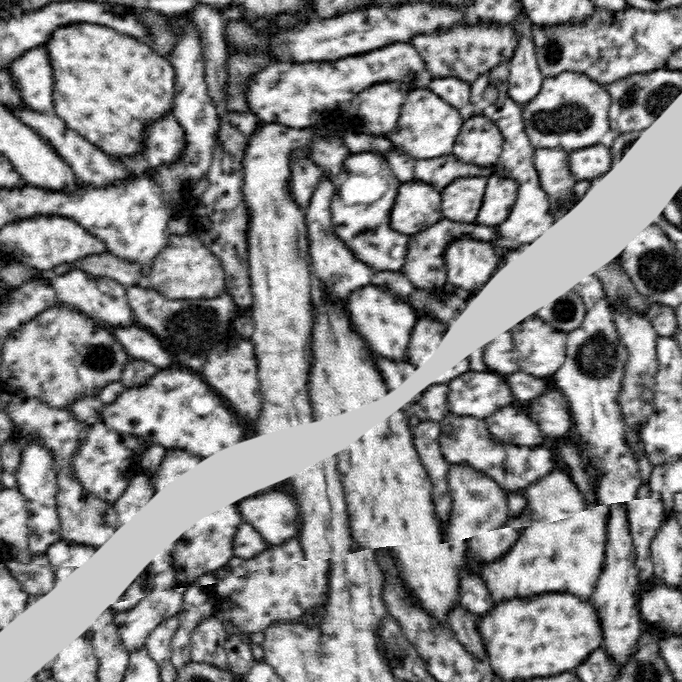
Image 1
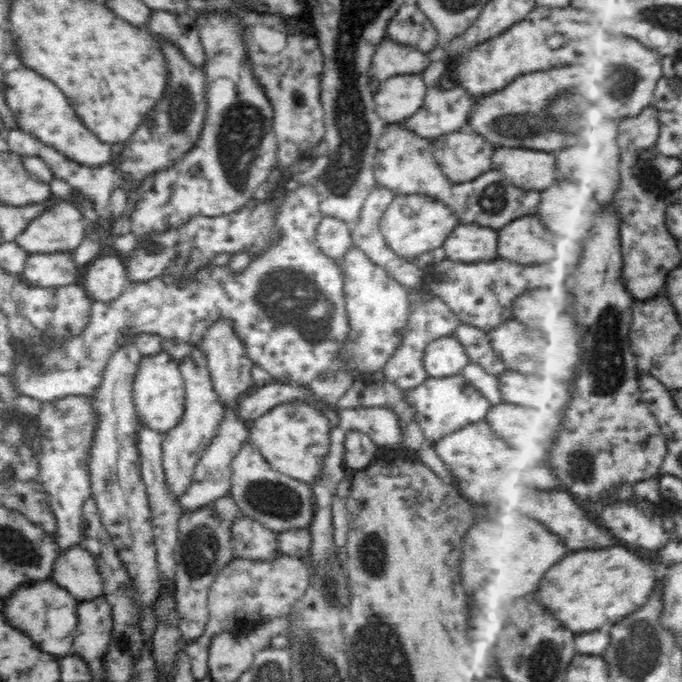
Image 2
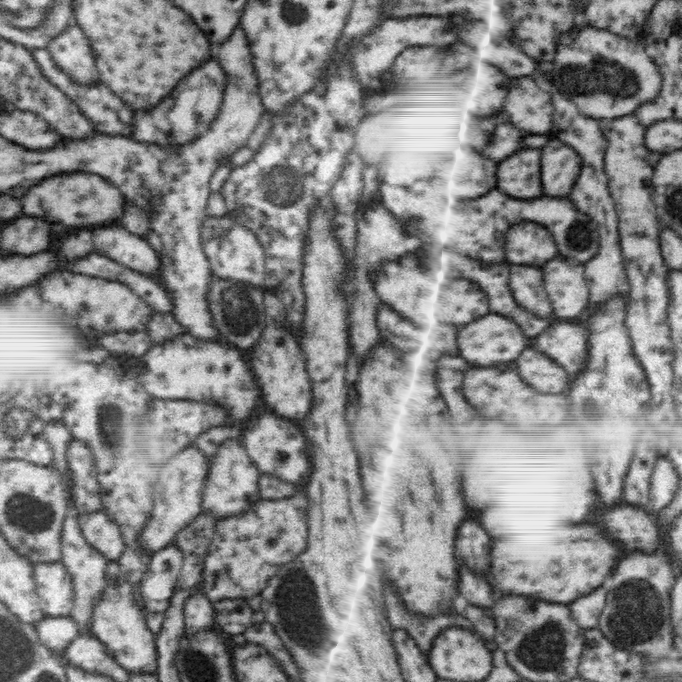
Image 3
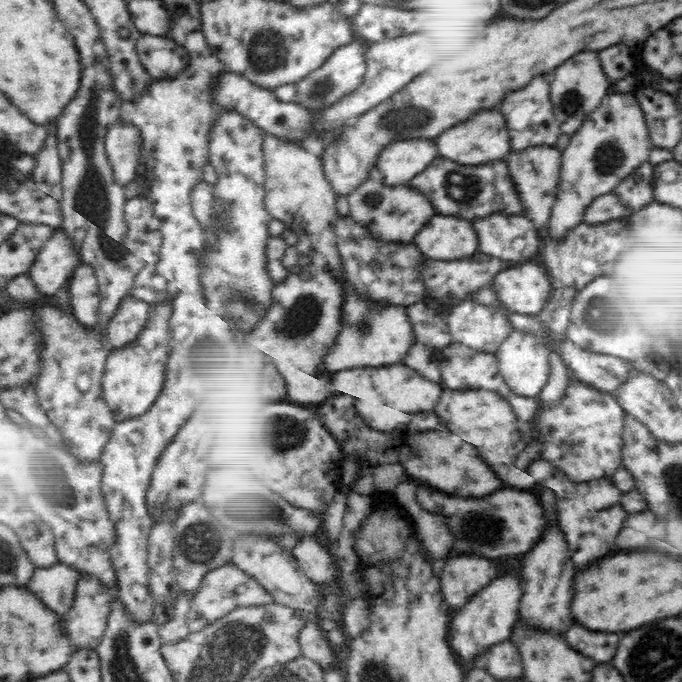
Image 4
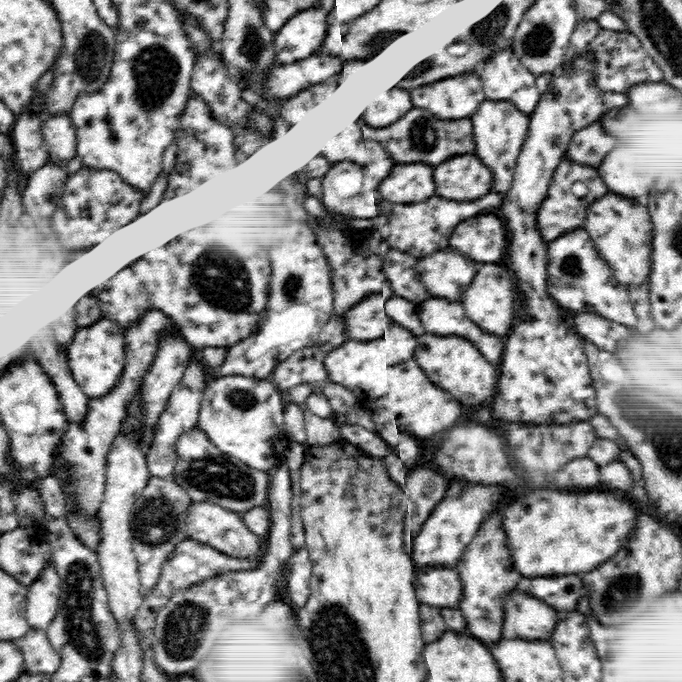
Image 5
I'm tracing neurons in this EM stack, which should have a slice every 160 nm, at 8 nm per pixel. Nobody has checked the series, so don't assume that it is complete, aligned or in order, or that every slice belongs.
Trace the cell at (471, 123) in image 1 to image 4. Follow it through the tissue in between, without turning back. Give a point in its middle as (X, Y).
(483, 138)

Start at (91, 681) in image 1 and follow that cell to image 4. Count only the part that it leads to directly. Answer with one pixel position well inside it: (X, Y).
(22, 640)

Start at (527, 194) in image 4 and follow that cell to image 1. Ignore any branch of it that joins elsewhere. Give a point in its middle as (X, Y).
(501, 193)

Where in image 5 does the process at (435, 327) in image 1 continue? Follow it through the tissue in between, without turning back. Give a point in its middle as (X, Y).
(374, 318)

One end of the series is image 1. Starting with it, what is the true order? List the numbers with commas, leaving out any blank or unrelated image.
1, 3, 2, 5, 4

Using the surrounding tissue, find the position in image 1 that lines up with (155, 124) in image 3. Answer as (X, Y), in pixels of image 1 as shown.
(112, 158)

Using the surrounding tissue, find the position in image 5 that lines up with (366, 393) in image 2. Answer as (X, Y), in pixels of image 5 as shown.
(305, 361)

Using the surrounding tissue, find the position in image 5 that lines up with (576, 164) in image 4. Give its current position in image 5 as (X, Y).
(546, 113)

